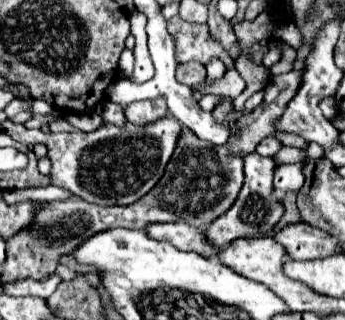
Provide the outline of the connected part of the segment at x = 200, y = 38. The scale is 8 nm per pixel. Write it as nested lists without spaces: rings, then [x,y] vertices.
[[[173,17],[167,21],[167,31],[171,31],[171,37],[175,39],[175,61],[177,63],[187,63],[191,59],[197,59],[201,63],[207,63],[211,57],[219,57],[219,53],[207,55],[207,41],[215,41],[213,35],[209,33],[207,25],[195,25],[187,23],[181,17]]]

